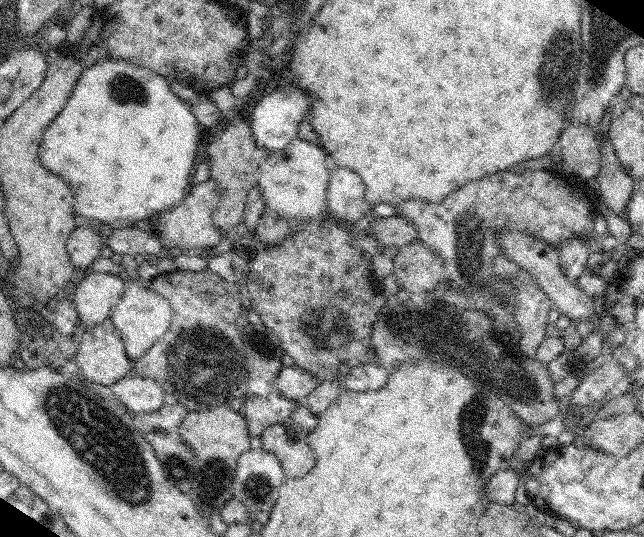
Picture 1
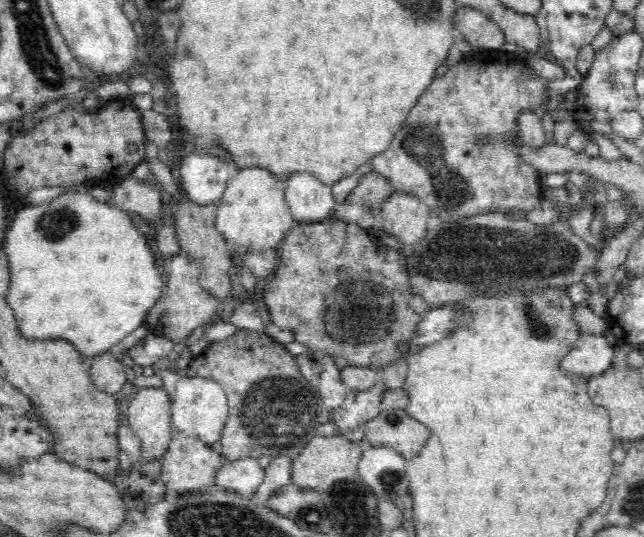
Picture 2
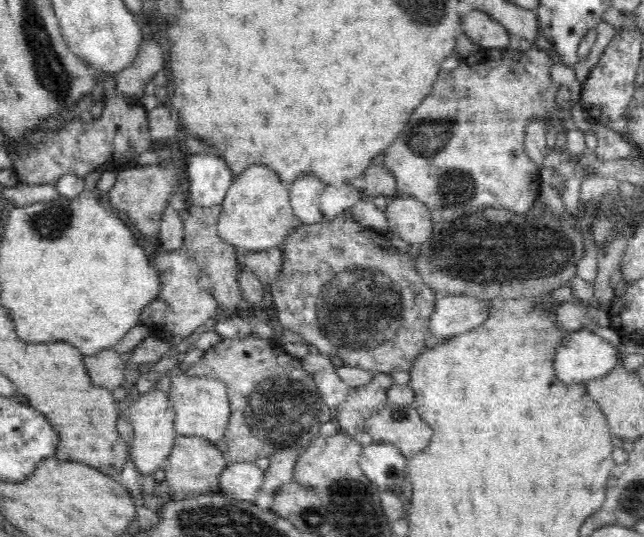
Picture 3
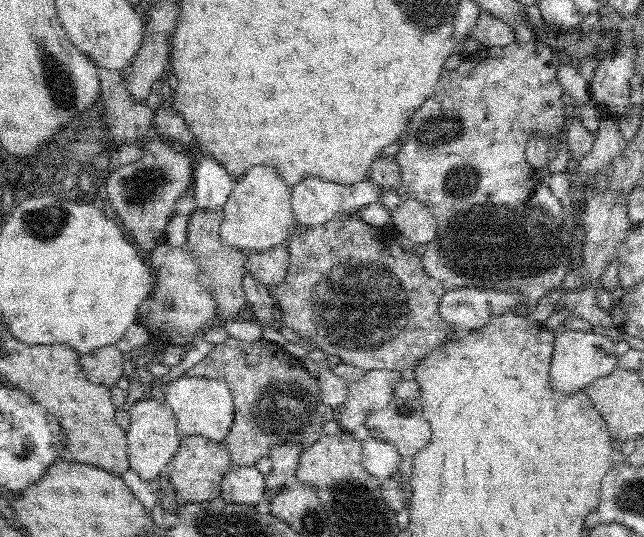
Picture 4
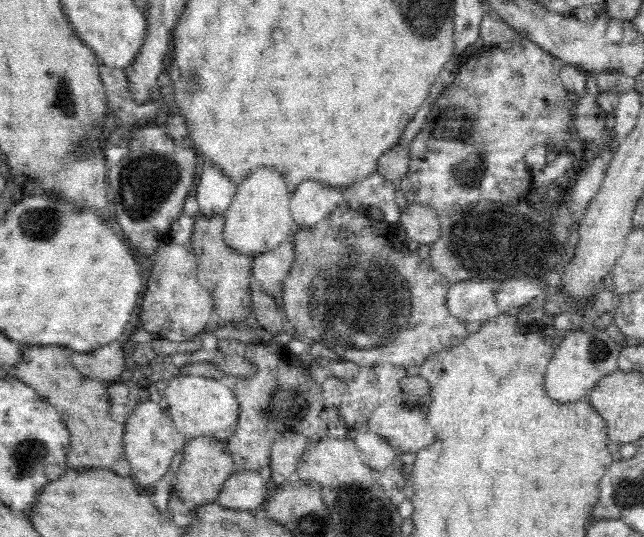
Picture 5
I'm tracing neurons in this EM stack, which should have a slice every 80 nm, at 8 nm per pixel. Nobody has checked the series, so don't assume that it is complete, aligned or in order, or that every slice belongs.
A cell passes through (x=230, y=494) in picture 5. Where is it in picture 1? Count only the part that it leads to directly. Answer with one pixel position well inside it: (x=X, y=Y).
(x=141, y=394)

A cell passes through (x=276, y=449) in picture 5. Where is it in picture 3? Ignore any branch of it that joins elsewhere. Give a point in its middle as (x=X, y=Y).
(x=281, y=472)

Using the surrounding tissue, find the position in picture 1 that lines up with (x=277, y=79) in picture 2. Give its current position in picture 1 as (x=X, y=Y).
(x=388, y=85)

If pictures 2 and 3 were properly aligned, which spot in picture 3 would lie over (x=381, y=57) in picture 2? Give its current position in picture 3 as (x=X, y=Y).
(x=381, y=57)

